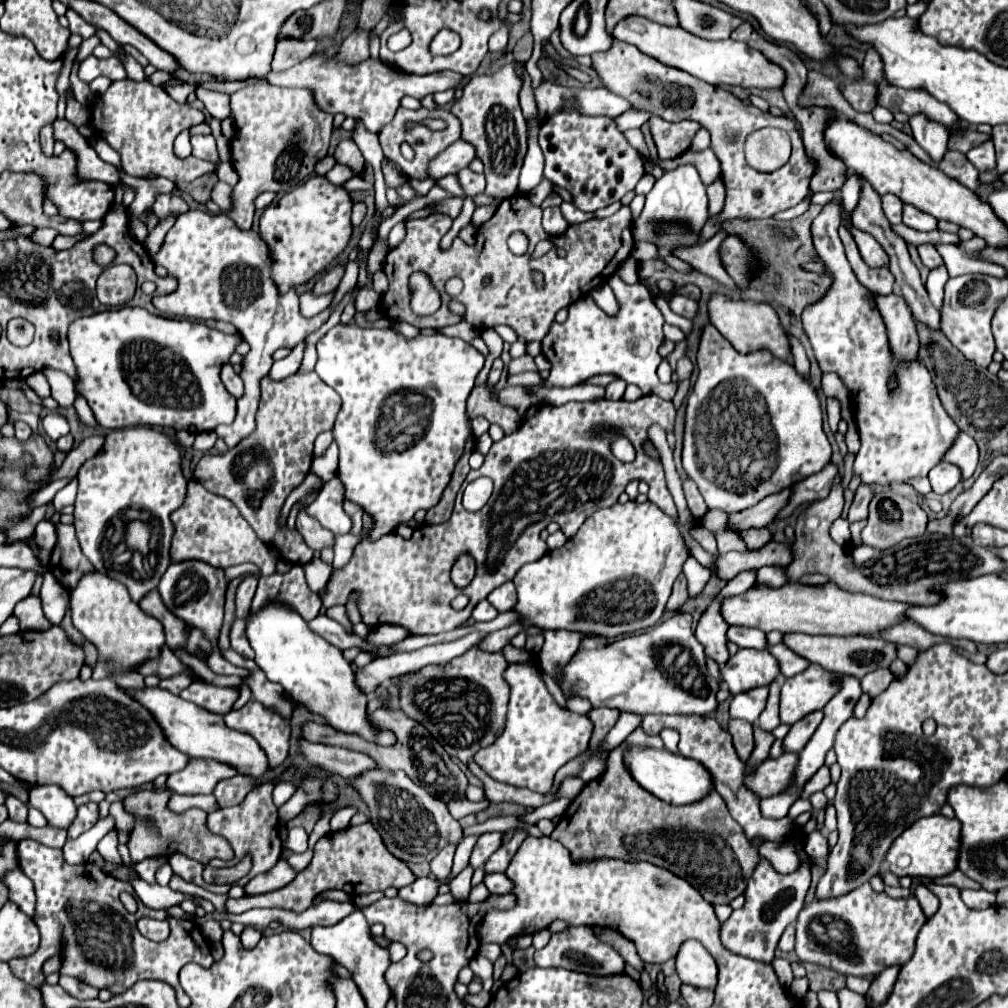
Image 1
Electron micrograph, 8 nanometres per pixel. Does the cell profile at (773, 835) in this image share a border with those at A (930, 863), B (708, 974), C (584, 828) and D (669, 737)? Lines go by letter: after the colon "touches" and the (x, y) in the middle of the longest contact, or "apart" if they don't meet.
A: apart
B: apart
C: touches (731, 814)
D: touches (678, 735)

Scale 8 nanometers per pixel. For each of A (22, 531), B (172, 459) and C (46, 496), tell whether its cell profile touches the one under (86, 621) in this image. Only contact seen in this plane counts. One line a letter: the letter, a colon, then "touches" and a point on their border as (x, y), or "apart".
A: apart
B: touches (120, 582)
C: apart

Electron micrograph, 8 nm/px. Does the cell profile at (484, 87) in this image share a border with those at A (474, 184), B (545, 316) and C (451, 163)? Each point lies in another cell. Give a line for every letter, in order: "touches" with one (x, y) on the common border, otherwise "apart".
A: touches (485, 182)
B: touches (508, 197)
C: touches (470, 144)

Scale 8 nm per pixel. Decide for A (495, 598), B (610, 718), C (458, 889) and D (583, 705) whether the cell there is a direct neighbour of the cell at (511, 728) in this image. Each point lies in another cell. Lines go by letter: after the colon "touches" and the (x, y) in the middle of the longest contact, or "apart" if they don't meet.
A: apart
B: touches (592, 728)
C: apart
D: touches (576, 712)

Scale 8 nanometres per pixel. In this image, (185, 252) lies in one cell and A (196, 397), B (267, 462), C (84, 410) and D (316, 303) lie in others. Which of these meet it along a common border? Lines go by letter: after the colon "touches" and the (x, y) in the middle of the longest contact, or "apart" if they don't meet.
A: touches (181, 318)
B: touches (255, 413)
C: apart
D: touches (307, 316)

